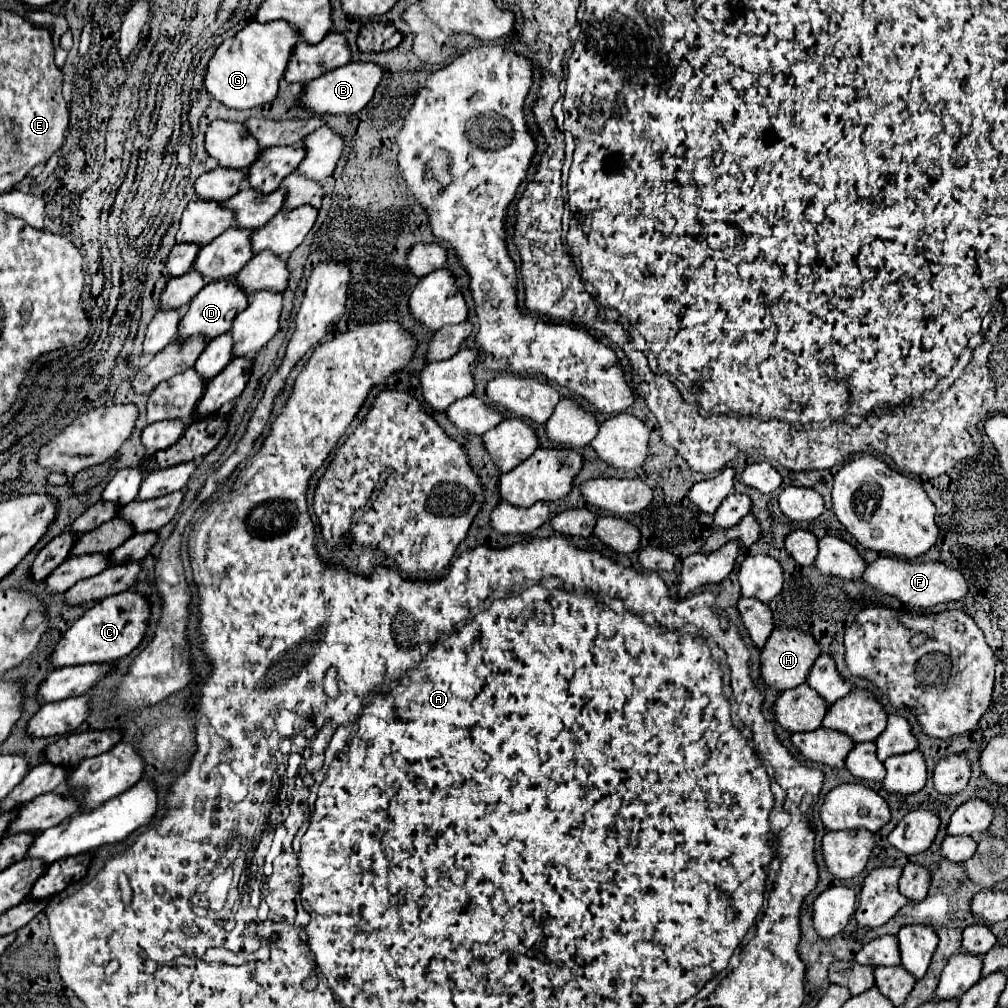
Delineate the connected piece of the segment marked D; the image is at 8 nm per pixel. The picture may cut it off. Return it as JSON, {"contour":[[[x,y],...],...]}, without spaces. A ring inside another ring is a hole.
{"contour":[[[227,278],[227,280],[213,280],[209,282],[191,302],[187,314],[181,318],[181,324],[179,324],[179,338],[185,340],[189,336],[195,336],[195,334],[203,334],[207,340],[219,336],[219,334],[225,334],[231,330],[231,324],[233,324],[233,318],[243,312],[249,304],[249,298],[247,294],[243,292],[243,288],[239,288],[239,284],[235,284],[235,278]]]}

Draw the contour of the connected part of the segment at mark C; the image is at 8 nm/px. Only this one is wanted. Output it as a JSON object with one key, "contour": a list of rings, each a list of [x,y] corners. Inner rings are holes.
{"contour":[[[127,590],[99,600],[63,634],[51,656],[51,666],[63,668],[89,662],[115,662],[131,654],[143,642],[149,614],[149,600],[135,590]]]}

